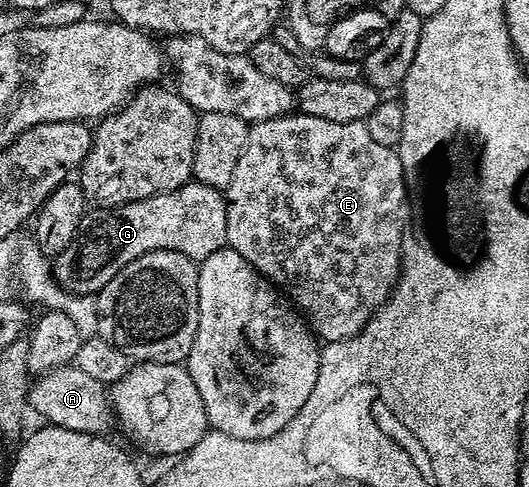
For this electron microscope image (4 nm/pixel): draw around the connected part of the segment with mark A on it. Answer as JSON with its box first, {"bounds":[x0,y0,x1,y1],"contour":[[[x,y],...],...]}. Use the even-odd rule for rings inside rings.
{"bounds":[29,365,115,437],"contour":[[[76,365],[56,367],[53,371],[36,376],[29,388],[29,407],[32,414],[34,411],[42,415],[46,424],[79,433],[105,437],[115,427],[113,404],[109,401],[106,384],[95,381],[95,377],[83,373],[83,369]]]}

